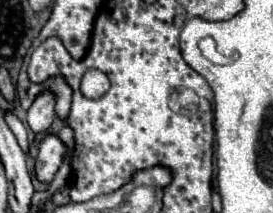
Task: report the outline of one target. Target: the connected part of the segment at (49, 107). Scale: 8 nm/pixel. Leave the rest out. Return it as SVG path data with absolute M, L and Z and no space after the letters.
M42 93L36 97L32 107L28 109L28 125L34 133L46 133L54 121L54 95Z

